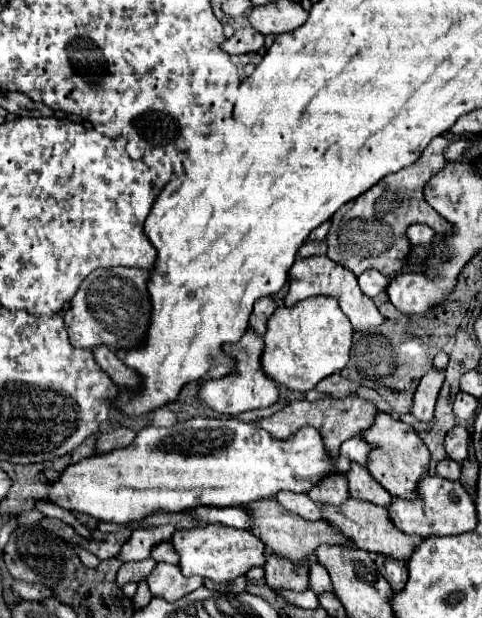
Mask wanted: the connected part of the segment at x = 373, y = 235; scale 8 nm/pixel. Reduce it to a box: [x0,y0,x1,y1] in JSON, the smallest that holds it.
[326,137,450,279]

